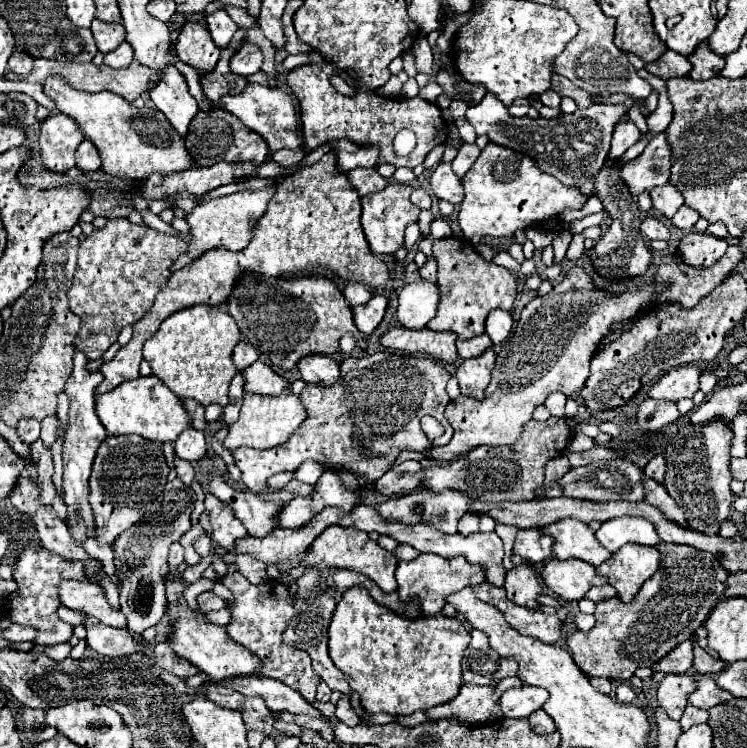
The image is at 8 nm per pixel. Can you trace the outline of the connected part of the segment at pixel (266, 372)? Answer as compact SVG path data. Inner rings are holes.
M260 360L252 364L248 370L244 370L242 378L244 378L244 392L256 392L264 396L276 396L290 386L280 374L276 374L268 364Z

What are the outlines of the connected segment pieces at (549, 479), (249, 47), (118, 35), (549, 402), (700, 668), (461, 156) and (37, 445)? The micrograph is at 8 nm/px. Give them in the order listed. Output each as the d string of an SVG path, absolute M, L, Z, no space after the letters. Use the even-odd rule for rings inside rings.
M565 454L550 459L545 464L545 480L544 484L550 485L552 482L558 481L564 474L570 471L570 463Z
M246 42L240 52L236 52L236 56L232 56L232 72L240 74L240 76L250 76L256 74L262 68L262 52L256 44Z
M94 20L90 26L94 38L96 38L96 46L100 52L112 52L116 46L120 46L124 42L124 26L122 24L104 24L100 20Z
M556 392L556 394L550 394L548 398L546 398L546 402L544 402L544 406L548 408L548 412L552 414L552 416L564 416L564 404L566 404L566 394L560 394L560 392Z
M700 646L694 648L694 670L698 674L718 674L726 668L726 664L722 660L714 660L706 650L702 650Z
M462 144L456 158L452 160L452 168L454 172L464 178L464 174L470 170L470 166L476 162L476 158L480 156L480 148L476 144Z
M36 440L32 446L32 456L36 462L36 468L40 472L40 486L44 488L44 504L52 504L54 496L56 496L56 488L52 486L52 452L48 446L44 446L42 440Z

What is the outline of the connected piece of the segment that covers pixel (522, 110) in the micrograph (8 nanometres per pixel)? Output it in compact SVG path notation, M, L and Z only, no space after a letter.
M520 98L520 100L514 100L510 106L508 106L510 114L512 116L526 116L526 112L530 110L530 102L526 98Z

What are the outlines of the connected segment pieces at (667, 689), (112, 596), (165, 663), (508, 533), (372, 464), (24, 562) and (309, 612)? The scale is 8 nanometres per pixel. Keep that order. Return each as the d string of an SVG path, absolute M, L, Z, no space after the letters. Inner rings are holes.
M694 674L664 676L664 680L658 686L658 702L668 712L668 716L680 720L688 704L688 696L696 692L696 688L698 688L698 680Z
M102 576L102 578L104 578L102 588L104 588L104 592L106 592L106 596L108 596L110 604L112 604L114 608L118 608L118 588L110 582L110 578L108 578L108 576Z
M160 642L160 644L154 646L154 660L162 670L166 670L170 674L176 674L180 678L190 678L190 676L200 672L198 666L194 666L188 660L176 656L176 652L170 650L168 642Z
M496 522L495 532L503 541L503 548L504 548L504 558L503 564L505 569L509 572L515 566L511 561L511 556L513 555L513 544L515 542L516 534L518 532L518 528L514 526L507 526L500 522Z
M378 352L378 354L366 356L366 358L346 358L342 362L342 378L340 378L340 382L336 382L336 386L324 388L324 386L310 384L302 390L300 400L308 412L308 418L300 424L300 428L284 444L280 444L272 450L252 450L248 446L242 446L242 448L236 448L236 452L232 452L232 456L236 458L236 466L242 472L242 482L252 492L264 492L264 490L268 490L268 478L272 474L296 472L298 466L310 458L320 462L328 470L336 470L336 472L338 470L354 470L358 474L366 476L368 482L374 482L382 474L386 474L386 470L390 468L390 464L396 460L396 456L402 450L424 450L434 444L426 438L426 434L420 428L422 416L430 414L444 426L446 432L442 434L442 438L438 438L438 446L444 446L452 440L454 430L448 424L448 420L444 418L444 408L450 402L450 396L446 392L448 380L450 380L450 372L446 370L446 366L442 362L436 362L430 358L404 356L400 352ZM360 448L380 452L382 458L372 460L372 458L360 454Z
M26 546L14 564L14 582L18 584L18 590L14 590L12 594L2 598L2 614L10 622L32 626L38 632L36 638L32 640L34 644L56 646L58 642L68 642L74 634L74 628L66 626L66 622L62 622L58 618L56 610L62 606L60 594L58 594L60 582L70 580L70 578L80 580L80 582L98 582L100 580L100 576L88 576L86 574L86 562L80 562L80 560L68 562L54 552L48 552L42 546L40 548Z
M310 570L306 574L302 574L298 578L298 590L296 590L296 616L290 620L288 628L284 630L284 642L308 652L308 656L312 658L312 666L314 672L332 688L338 690L342 694L350 694L350 686L344 678L344 674L334 666L334 662L328 656L328 626L332 620L332 614L336 610L336 598L330 592L324 592L320 588L320 580L322 580L322 572L320 570Z

